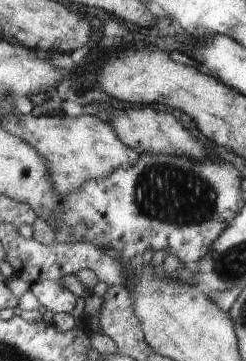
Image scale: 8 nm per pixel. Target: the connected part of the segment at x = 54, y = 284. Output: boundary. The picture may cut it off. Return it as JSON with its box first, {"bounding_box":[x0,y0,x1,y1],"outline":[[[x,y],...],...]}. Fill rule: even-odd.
{"bounding_box":[30,279,77,313],"outline":[[[46,279],[30,285],[31,291],[38,297],[39,303],[53,313],[72,313],[77,301],[69,289],[63,287],[61,280]]]}

